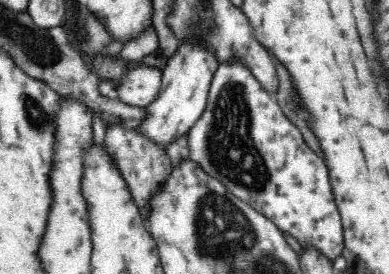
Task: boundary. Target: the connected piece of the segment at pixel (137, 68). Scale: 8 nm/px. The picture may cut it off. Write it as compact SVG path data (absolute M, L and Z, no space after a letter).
M136 63L115 88L117 99L129 105L147 107L159 95L160 85L161 69Z

